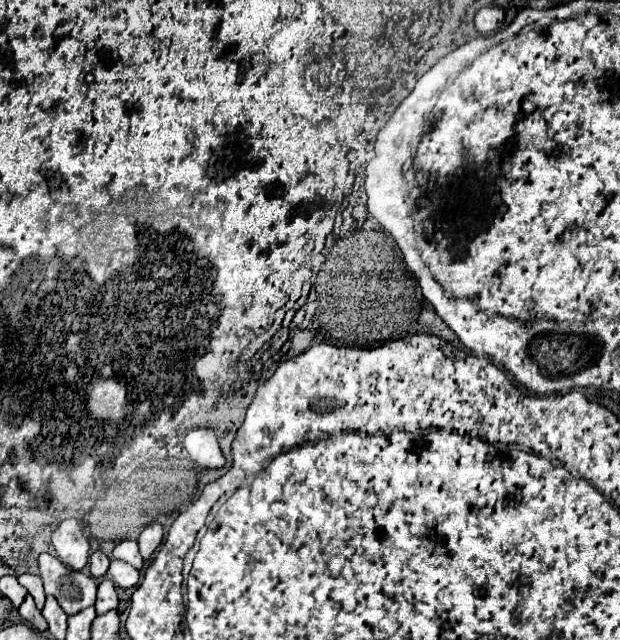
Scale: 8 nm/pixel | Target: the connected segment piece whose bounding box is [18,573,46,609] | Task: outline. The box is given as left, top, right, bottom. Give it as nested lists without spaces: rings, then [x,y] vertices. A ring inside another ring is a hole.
[[[24,573],[24,575],[18,575],[18,581],[20,585],[24,585],[28,589],[28,593],[34,597],[36,601],[36,607],[42,609],[44,607],[44,589],[42,589],[42,579],[38,575],[30,575],[30,573]]]

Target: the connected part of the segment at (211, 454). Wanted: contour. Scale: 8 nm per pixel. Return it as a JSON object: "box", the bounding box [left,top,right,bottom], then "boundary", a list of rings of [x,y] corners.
{"box":[184,429,226,469],"boundary":[[[192,429],[184,439],[184,449],[192,457],[192,461],[200,467],[218,469],[224,467],[226,463],[216,441],[216,435],[210,429]]]}

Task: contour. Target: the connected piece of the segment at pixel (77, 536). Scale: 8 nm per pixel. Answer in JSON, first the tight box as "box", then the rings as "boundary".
{"box":[52,519,88,569],"boundary":[[[66,519],[52,533],[52,545],[62,559],[72,569],[82,569],[88,563],[88,539],[76,519]]]}

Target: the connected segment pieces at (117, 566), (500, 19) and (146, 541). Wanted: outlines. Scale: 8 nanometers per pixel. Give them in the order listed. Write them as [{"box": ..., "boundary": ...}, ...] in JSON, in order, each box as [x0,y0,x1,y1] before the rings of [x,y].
[{"box":[108,561,138,589],"boundary":[[[112,561],[108,575],[112,577],[112,581],[120,587],[120,589],[130,589],[134,585],[138,585],[138,571],[134,567],[130,567],[128,563],[120,563],[120,561]]]},{"box":[474,7,504,35],"boundary":[[[486,7],[486,9],[480,9],[474,17],[474,23],[476,23],[476,29],[486,35],[486,33],[492,33],[496,29],[502,27],[504,23],[504,11],[498,9],[498,7]]]},{"box":[138,523,164,561],"boundary":[[[152,523],[140,533],[138,545],[140,545],[140,553],[142,553],[144,561],[148,561],[150,555],[156,551],[156,547],[162,543],[162,537],[164,537],[164,529],[160,523]]]}]

